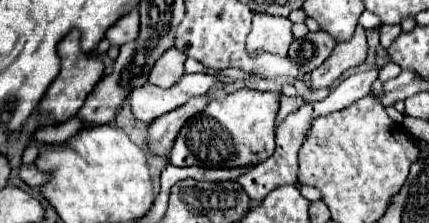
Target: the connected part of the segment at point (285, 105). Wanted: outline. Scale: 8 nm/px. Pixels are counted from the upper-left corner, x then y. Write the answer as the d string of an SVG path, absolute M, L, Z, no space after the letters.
M282 96L282 100L280 100L280 110L278 110L278 120L276 120L276 124L280 124L292 110L296 110L296 108L300 108L304 104L304 100L300 98L300 96L294 96L294 98L288 98L288 96Z

